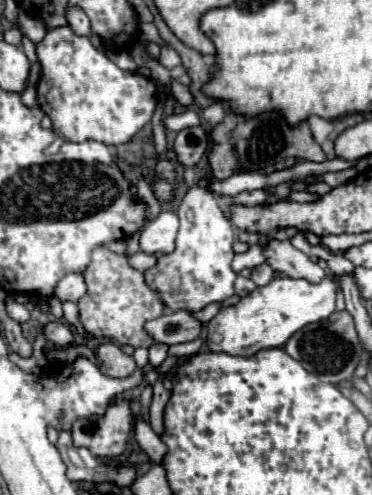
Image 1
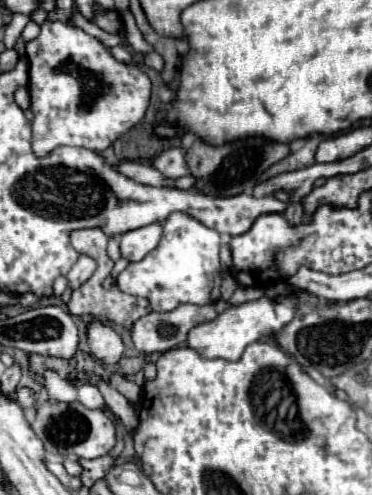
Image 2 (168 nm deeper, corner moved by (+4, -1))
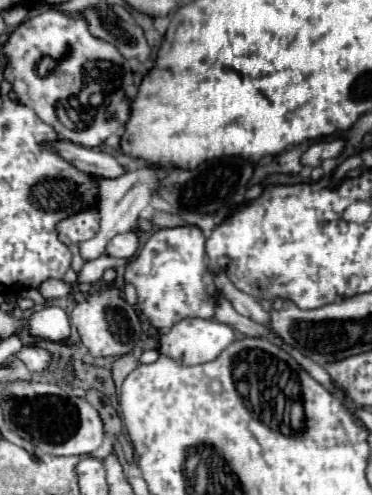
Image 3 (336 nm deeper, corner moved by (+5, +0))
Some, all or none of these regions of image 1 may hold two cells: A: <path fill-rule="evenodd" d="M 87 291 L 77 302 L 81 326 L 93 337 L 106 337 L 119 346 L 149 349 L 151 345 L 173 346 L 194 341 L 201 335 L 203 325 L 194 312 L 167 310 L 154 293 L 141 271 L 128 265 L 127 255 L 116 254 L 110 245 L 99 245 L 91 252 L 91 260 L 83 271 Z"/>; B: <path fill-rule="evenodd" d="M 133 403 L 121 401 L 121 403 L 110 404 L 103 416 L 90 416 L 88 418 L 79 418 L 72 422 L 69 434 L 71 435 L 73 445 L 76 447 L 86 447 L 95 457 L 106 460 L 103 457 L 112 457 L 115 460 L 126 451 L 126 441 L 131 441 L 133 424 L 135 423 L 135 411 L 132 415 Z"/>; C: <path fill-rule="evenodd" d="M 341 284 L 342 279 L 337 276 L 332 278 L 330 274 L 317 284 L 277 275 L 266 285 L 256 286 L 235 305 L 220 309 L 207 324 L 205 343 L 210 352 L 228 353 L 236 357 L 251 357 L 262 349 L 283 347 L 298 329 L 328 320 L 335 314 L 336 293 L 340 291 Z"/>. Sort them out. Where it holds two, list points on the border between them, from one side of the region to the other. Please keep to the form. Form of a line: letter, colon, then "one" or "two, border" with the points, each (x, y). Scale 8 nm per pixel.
A: two, border (166, 309), (158, 316), (149, 319), (142, 326), (154, 343)
B: one
C: one

